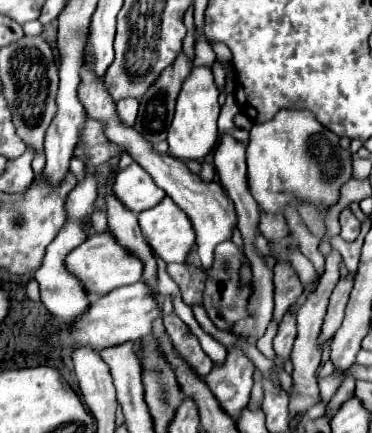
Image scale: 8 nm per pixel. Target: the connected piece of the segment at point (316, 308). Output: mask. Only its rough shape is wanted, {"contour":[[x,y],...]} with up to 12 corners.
{"contour":[[332,249],[318,287],[298,309],[294,393],[290,411],[318,401],[318,335],[340,279],[342,255]]}

